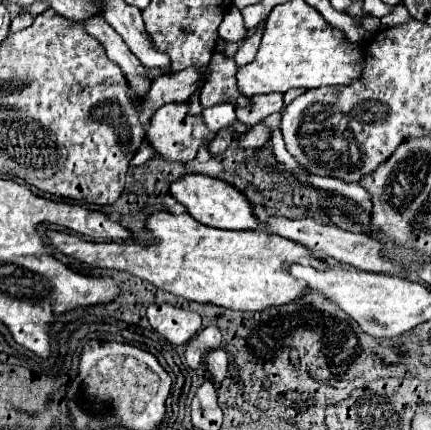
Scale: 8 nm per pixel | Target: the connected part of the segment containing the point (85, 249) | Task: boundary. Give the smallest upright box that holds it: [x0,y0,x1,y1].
[45,212,319,312]

